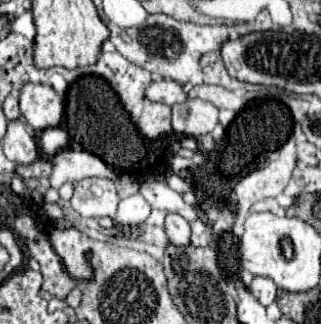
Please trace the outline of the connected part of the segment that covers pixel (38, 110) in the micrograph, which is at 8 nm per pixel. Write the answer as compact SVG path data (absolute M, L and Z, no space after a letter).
M26 83L20 91L20 111L34 131L56 127L62 121L64 101L48 85Z

